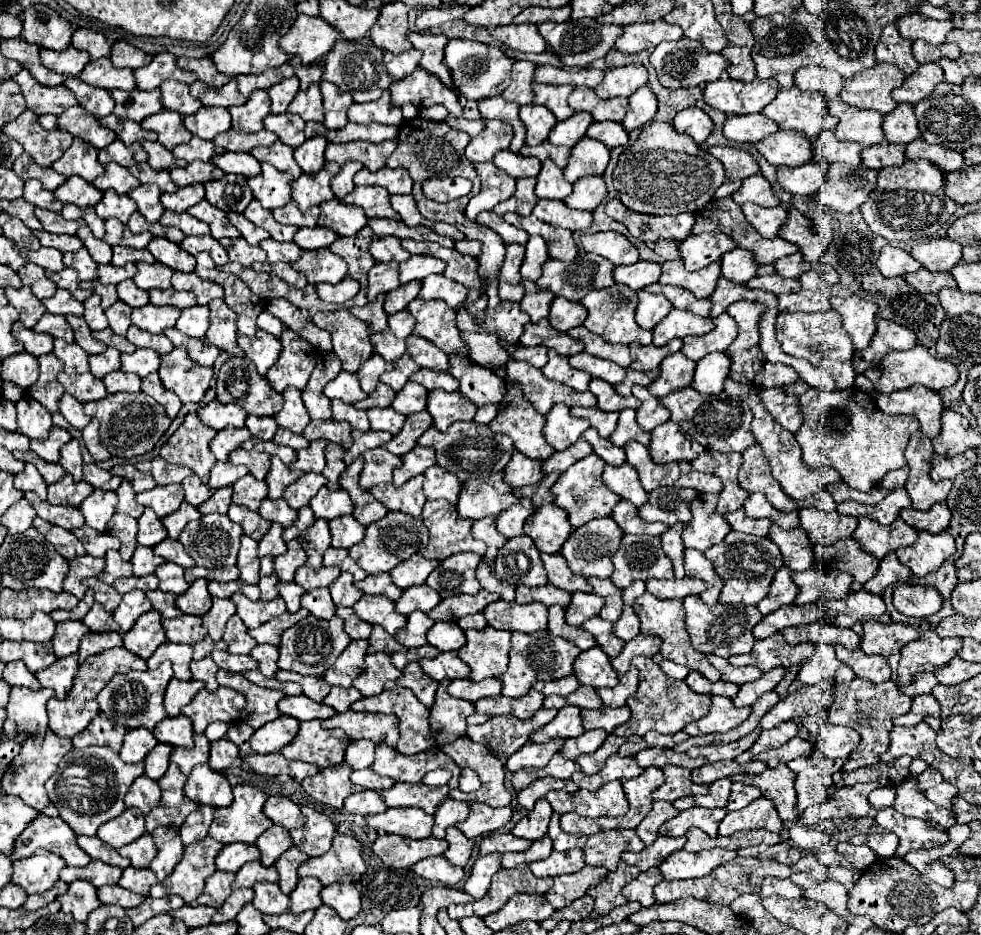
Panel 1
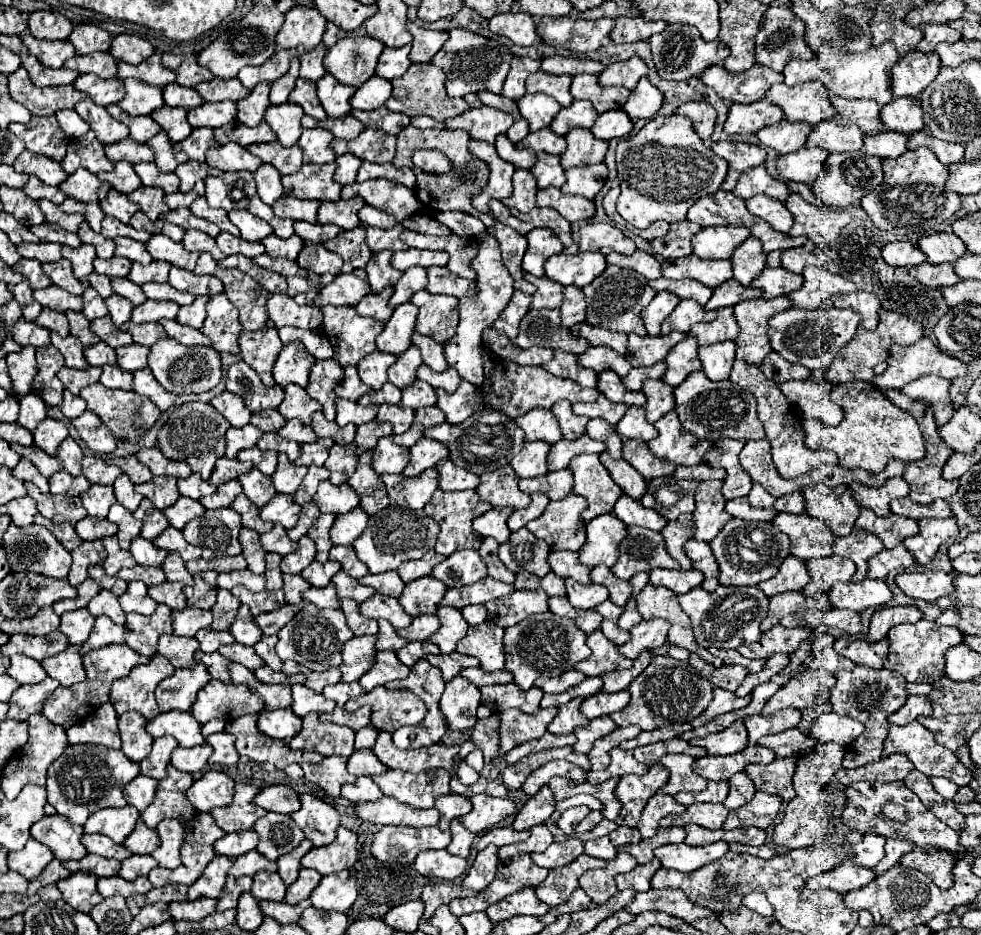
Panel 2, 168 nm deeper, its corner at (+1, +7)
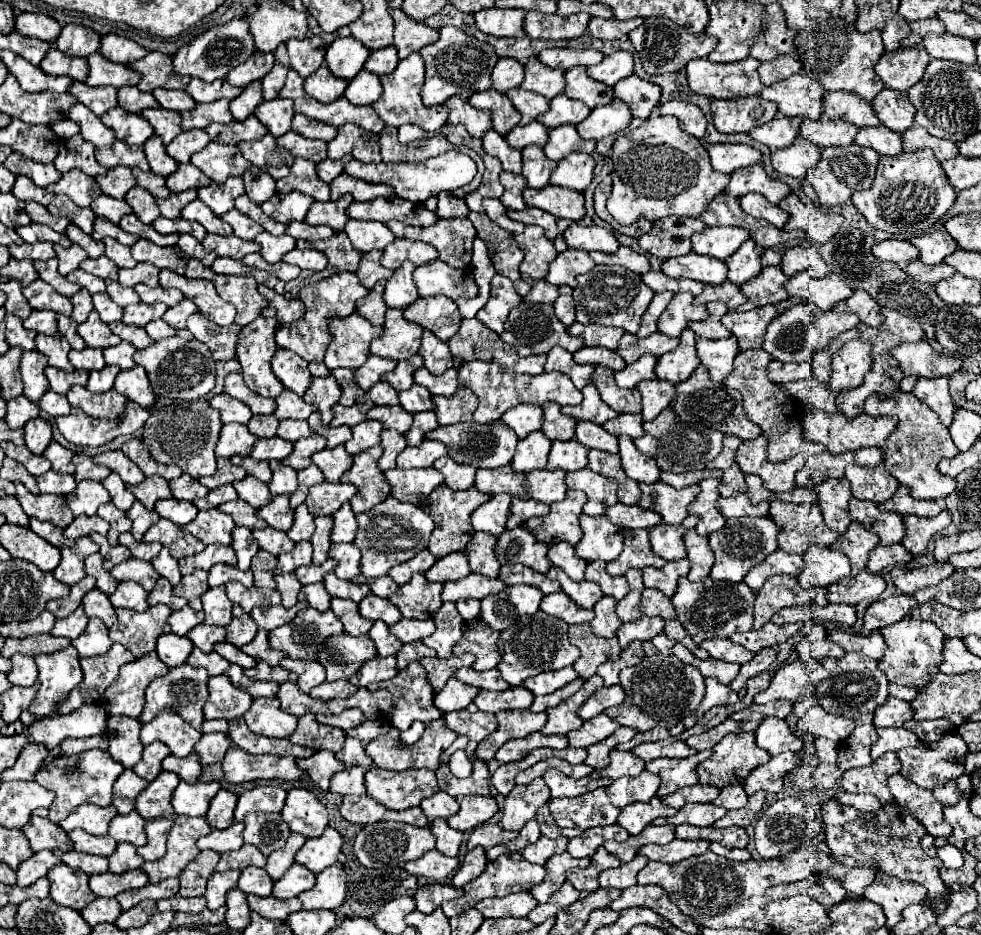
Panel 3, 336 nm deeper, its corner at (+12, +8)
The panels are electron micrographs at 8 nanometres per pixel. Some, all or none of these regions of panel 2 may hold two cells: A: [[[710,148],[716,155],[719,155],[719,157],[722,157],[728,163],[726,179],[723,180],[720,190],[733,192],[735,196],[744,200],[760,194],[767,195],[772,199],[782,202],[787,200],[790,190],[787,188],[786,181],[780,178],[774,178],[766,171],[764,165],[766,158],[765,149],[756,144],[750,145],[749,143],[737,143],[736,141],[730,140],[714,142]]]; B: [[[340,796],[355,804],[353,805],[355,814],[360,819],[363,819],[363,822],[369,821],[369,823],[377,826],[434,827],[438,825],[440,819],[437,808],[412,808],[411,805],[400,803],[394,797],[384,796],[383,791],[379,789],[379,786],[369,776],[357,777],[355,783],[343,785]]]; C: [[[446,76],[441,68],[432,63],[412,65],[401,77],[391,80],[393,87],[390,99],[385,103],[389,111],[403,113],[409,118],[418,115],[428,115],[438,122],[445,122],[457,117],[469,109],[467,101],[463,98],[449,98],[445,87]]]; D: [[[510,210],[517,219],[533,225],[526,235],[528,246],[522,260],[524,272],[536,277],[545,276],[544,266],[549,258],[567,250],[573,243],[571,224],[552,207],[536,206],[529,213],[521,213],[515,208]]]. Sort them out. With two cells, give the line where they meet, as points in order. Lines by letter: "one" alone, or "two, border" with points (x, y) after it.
A: two, border (763, 164), (752, 166), (746, 170), (736, 180), (733, 191)
B: two, border (383, 796), (377, 800), (354, 803)
C: one
D: two, border (533, 228), (548, 228), (559, 239), (564, 249)

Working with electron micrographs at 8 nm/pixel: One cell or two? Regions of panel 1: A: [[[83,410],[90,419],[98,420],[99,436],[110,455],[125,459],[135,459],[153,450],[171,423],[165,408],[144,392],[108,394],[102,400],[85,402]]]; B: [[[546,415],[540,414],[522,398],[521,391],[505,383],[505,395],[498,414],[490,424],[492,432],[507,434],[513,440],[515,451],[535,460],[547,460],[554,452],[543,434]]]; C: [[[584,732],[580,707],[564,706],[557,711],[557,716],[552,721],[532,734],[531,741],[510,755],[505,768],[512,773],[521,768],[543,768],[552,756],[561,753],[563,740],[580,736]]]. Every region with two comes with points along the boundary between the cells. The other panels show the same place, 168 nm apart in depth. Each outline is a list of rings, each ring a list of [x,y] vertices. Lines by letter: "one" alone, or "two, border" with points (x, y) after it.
A: one
B: one
C: two, border (530, 741), (547, 742), (555, 737), (562, 741)

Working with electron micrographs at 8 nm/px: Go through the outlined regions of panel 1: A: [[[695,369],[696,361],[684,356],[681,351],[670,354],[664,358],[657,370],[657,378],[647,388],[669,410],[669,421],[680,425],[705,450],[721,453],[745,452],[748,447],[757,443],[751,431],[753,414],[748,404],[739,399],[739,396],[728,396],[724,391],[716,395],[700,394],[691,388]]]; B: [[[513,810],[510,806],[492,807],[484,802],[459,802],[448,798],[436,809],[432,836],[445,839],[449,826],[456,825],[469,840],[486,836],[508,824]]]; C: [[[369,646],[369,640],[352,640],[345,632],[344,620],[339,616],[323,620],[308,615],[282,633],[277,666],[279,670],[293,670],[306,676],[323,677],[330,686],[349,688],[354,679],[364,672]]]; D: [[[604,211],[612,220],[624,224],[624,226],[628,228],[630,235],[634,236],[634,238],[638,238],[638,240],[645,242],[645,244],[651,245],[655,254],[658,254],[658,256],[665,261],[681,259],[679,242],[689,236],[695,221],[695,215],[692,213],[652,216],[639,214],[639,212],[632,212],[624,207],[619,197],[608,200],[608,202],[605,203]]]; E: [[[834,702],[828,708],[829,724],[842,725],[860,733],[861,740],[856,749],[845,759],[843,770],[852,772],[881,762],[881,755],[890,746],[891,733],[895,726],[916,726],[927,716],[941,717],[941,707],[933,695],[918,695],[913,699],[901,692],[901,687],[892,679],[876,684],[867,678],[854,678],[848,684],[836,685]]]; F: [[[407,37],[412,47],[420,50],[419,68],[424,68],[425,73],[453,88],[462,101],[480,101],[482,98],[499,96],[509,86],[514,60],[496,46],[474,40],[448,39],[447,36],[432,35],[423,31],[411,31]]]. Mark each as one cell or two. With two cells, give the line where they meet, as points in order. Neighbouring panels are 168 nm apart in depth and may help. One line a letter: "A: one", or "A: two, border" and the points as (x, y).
A: two, border (690, 386), (685, 385), (676, 388), (659, 398)
B: two, border (469, 803), (467, 817), (456, 825)
C: two, border (352, 640), (337, 656), (334, 663), (323, 674), (323, 677)
D: two, border (678, 242), (675, 239), (660, 239), (651, 245)
E: two, border (912, 699), (909, 710), (897, 715), (891, 721), (894, 726)
F: two, border (449, 39), (443, 50), (443, 64), (448, 70), (453, 87)

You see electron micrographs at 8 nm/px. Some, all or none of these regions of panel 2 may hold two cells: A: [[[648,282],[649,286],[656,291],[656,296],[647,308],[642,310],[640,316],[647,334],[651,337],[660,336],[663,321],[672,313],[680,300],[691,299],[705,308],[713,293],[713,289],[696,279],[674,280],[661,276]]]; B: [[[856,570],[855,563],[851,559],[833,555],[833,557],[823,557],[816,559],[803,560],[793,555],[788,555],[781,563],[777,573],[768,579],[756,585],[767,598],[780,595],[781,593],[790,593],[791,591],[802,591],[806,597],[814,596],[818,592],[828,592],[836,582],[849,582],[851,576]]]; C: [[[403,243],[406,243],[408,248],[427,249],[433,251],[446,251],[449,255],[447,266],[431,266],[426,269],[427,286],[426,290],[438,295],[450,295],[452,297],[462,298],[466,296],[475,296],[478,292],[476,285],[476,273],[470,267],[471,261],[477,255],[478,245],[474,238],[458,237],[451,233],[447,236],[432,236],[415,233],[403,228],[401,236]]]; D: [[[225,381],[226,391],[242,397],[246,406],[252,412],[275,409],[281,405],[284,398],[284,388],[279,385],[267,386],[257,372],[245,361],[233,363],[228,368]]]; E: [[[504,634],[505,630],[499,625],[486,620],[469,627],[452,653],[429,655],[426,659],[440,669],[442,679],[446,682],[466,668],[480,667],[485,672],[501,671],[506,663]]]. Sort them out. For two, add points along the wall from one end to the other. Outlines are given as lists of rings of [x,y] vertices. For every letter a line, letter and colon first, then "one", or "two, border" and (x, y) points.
A: two, border (656, 292), (663, 289), (668, 290), (680, 299)
B: two, border (804, 562), (809, 579), (802, 590)
C: two, border (446, 268), (463, 278), (475, 281)
D: one
E: two, border (455, 650), (462, 654), (474, 656), (479, 661), (480, 666)

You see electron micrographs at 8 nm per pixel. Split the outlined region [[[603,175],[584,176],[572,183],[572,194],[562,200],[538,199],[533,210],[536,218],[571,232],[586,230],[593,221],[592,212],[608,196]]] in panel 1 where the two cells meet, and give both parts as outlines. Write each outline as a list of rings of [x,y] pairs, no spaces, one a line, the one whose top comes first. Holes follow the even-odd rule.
[[[603,175],[584,176],[572,183],[572,194],[564,198],[566,206],[574,210],[593,212],[608,196]]]
[[[538,199],[533,214],[552,227],[564,228],[571,232],[586,230],[593,221],[592,212],[574,210],[562,200]]]

